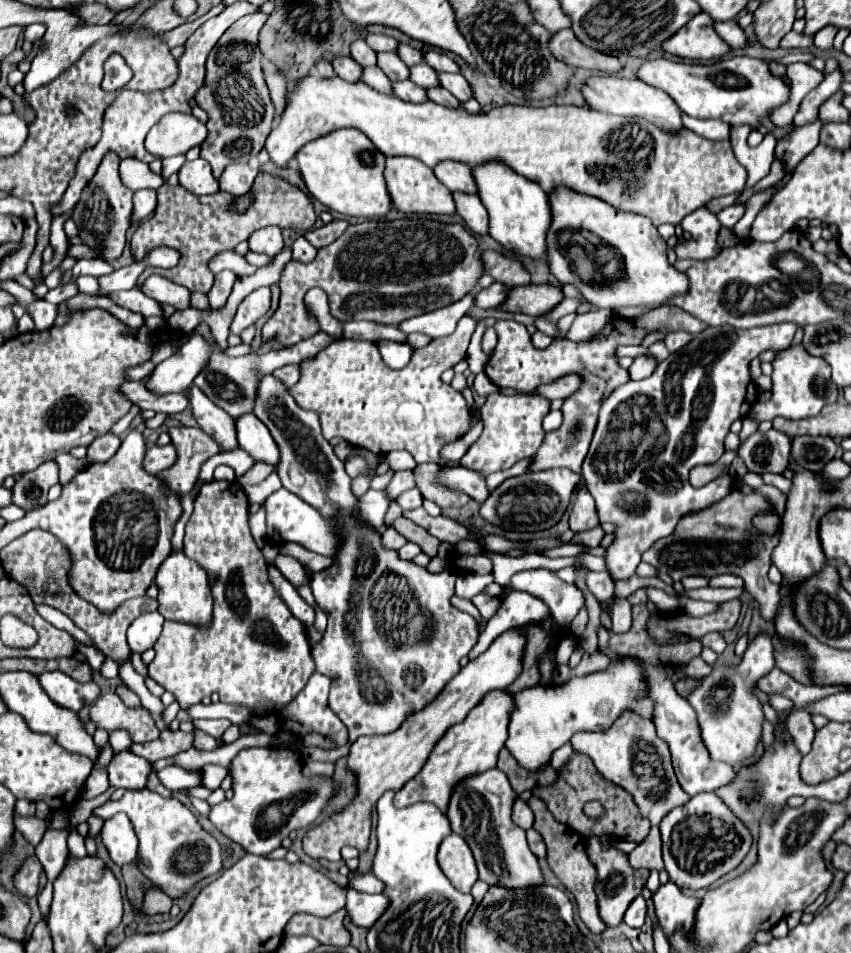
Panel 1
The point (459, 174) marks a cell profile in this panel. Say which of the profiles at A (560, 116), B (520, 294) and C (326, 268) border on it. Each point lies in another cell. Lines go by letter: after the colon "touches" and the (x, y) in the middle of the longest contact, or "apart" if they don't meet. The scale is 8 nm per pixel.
A: touches (454, 160)
B: apart
C: apart

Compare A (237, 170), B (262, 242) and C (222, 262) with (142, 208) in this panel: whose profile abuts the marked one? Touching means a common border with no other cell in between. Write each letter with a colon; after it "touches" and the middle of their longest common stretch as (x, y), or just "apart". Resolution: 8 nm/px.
A: apart
B: apart
C: apart

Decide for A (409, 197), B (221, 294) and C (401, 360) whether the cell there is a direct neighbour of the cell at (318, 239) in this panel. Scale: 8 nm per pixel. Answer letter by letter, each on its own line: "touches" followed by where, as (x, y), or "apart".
A: apart
B: apart
C: apart

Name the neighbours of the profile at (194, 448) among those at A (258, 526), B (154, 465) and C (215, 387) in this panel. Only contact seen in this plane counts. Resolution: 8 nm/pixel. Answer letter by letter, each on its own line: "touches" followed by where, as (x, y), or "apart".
A: apart
B: touches (173, 461)
C: apart

